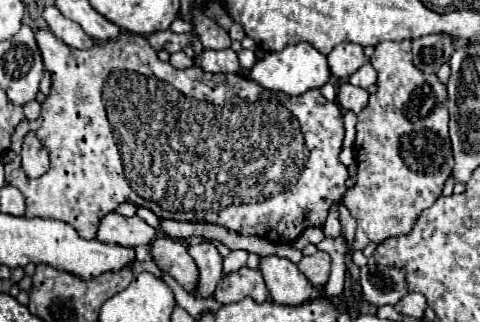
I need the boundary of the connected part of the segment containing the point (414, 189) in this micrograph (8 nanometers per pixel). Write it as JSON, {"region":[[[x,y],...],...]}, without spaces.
{"region":[[[405,39],[405,41],[383,41],[375,47],[375,53],[373,57],[369,59],[371,65],[375,67],[379,79],[377,79],[377,91],[369,95],[369,103],[367,107],[357,115],[359,121],[357,121],[357,137],[355,137],[355,153],[357,153],[357,181],[355,185],[345,193],[343,197],[343,203],[345,207],[349,209],[351,217],[357,221],[357,233],[355,233],[355,249],[365,249],[369,243],[383,243],[385,239],[389,237],[401,237],[401,235],[409,235],[413,225],[417,223],[417,217],[429,209],[437,197],[441,195],[441,189],[443,189],[443,183],[447,181],[447,177],[451,175],[451,169],[453,169],[453,155],[451,155],[451,141],[449,141],[449,131],[447,131],[447,121],[449,121],[449,115],[447,115],[447,91],[445,91],[445,83],[441,83],[437,79],[435,73],[431,75],[425,75],[423,71],[419,71],[413,61],[411,61],[411,39]]]}

